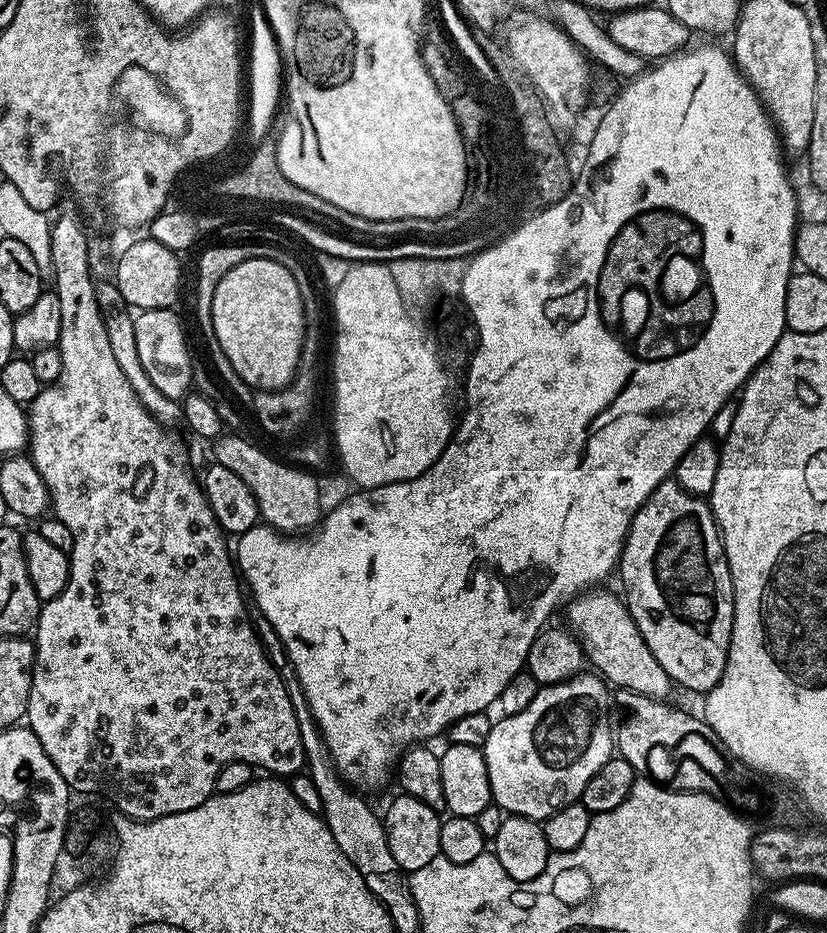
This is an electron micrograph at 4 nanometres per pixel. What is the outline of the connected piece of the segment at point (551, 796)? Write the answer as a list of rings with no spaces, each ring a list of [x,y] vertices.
[[[581,674],[571,676],[568,680],[564,680],[561,684],[546,684],[543,685],[534,694],[530,706],[526,706],[526,710],[522,710],[513,716],[501,715],[495,721],[490,730],[490,738],[486,738],[486,742],[482,745],[482,751],[486,758],[486,774],[490,778],[490,790],[494,803],[500,808],[503,808],[505,813],[513,816],[525,816],[537,822],[543,822],[552,816],[562,806],[567,804],[575,804],[580,799],[582,790],[586,790],[586,782],[590,782],[590,778],[594,778],[594,774],[598,774],[598,770],[602,770],[602,766],[606,766],[608,760],[614,756],[614,724],[608,721],[608,691],[609,685],[605,683],[599,675]]]

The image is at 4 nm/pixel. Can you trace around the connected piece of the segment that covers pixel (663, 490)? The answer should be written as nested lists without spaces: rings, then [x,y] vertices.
[[[675,479],[660,483],[636,511],[632,525],[628,527],[624,550],[620,554],[619,576],[624,583],[622,596],[628,605],[628,613],[632,615],[646,646],[650,646],[650,654],[658,658],[673,685],[680,687],[681,684],[692,692],[707,694],[726,670],[734,618],[732,575],[711,503],[699,496],[691,496]]]

